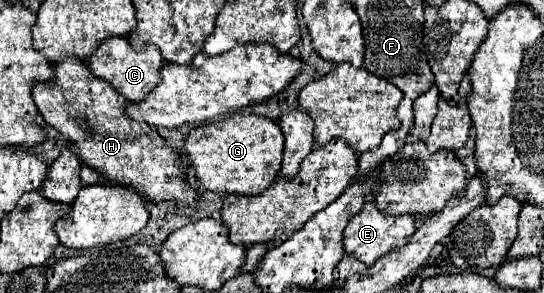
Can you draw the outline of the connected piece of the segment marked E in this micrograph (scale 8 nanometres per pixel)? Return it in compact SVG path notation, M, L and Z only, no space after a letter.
M367 201L361 209L361 213L357 213L345 227L345 251L351 253L353 257L357 257L359 261L363 261L365 265L373 265L373 261L377 257L381 257L381 253L387 253L387 249L395 249L397 245L405 245L405 241L409 241L409 237L415 233L415 217L413 215L383 215L373 201Z

